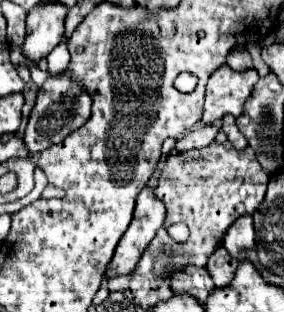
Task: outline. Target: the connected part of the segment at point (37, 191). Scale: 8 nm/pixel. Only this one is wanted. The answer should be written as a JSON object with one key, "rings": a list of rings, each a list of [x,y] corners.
{"rings":[[[35,170],[35,186],[33,186],[33,192],[25,198],[25,202],[21,202],[21,208],[27,206],[27,204],[31,204],[33,200],[37,200],[37,198],[41,196],[41,192],[45,190],[45,186],[47,186],[47,176],[45,176],[45,172],[43,172],[43,170]]]}

